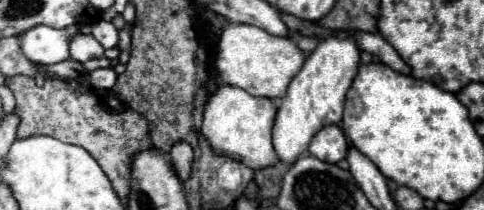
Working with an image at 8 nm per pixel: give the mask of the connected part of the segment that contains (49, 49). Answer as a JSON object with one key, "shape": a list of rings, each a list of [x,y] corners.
{"shape":[[[36,25],[30,31],[22,33],[22,51],[32,63],[60,63],[70,59],[68,43],[72,41],[72,35],[78,35],[78,27],[66,27],[66,29],[54,29],[46,25]]]}

